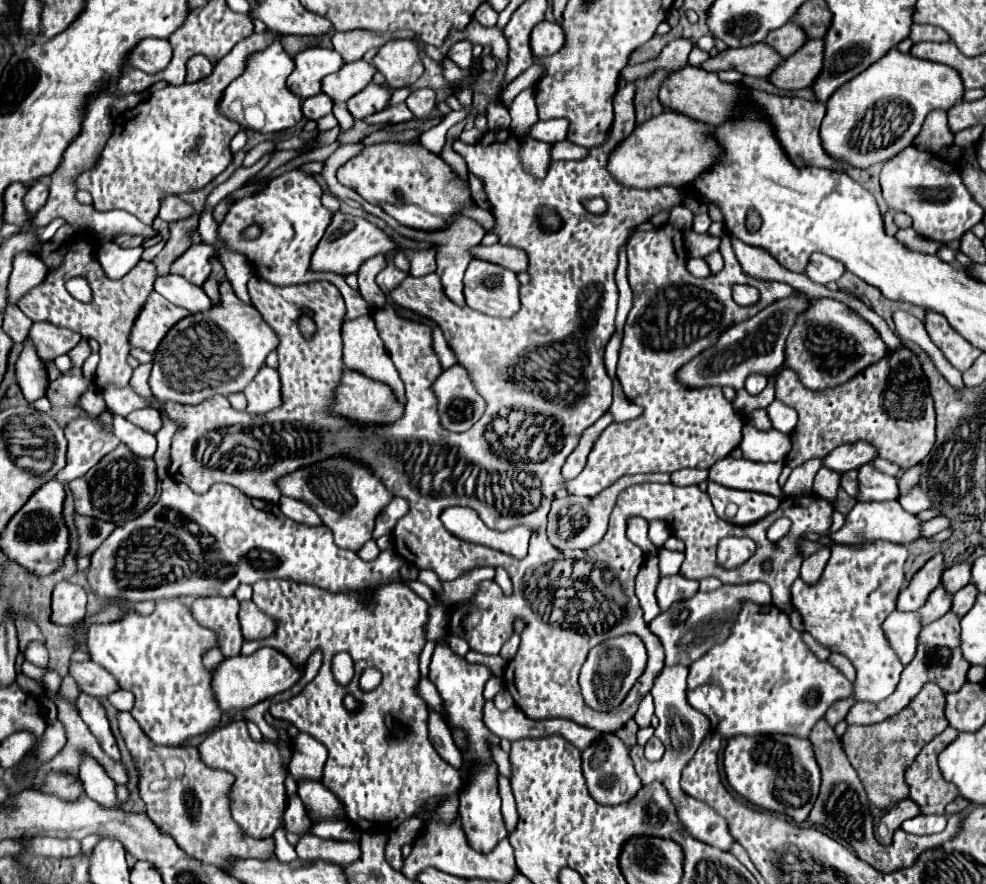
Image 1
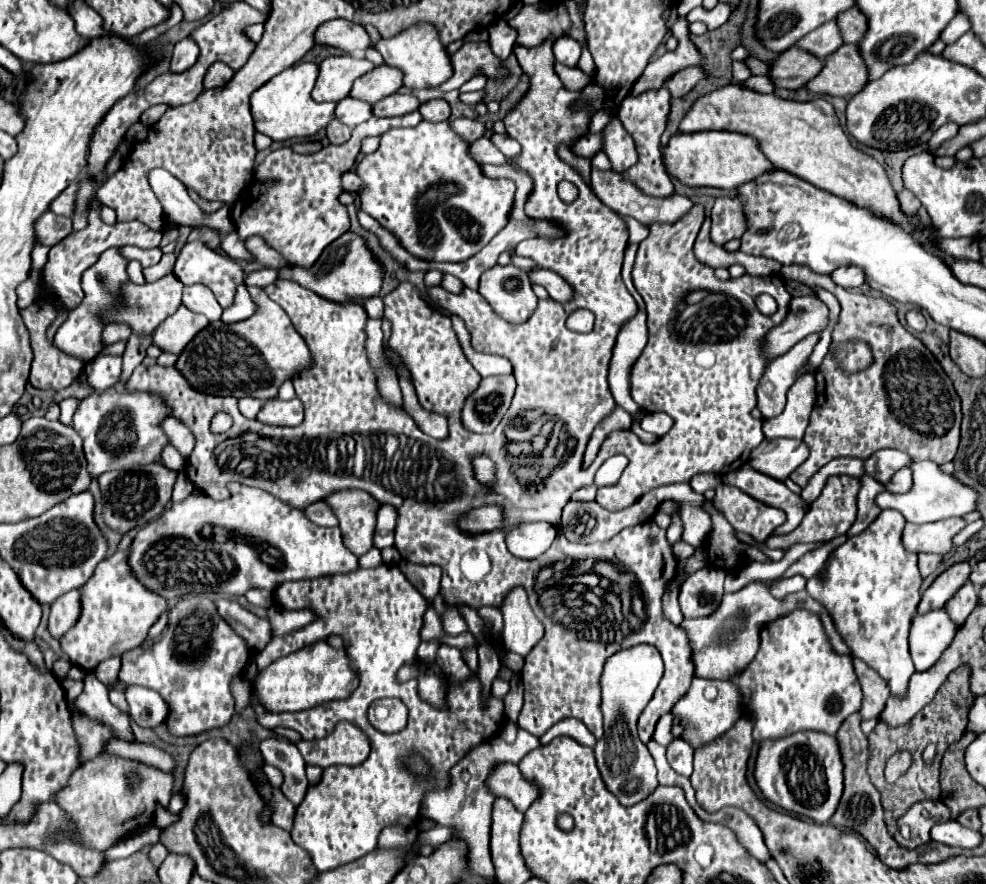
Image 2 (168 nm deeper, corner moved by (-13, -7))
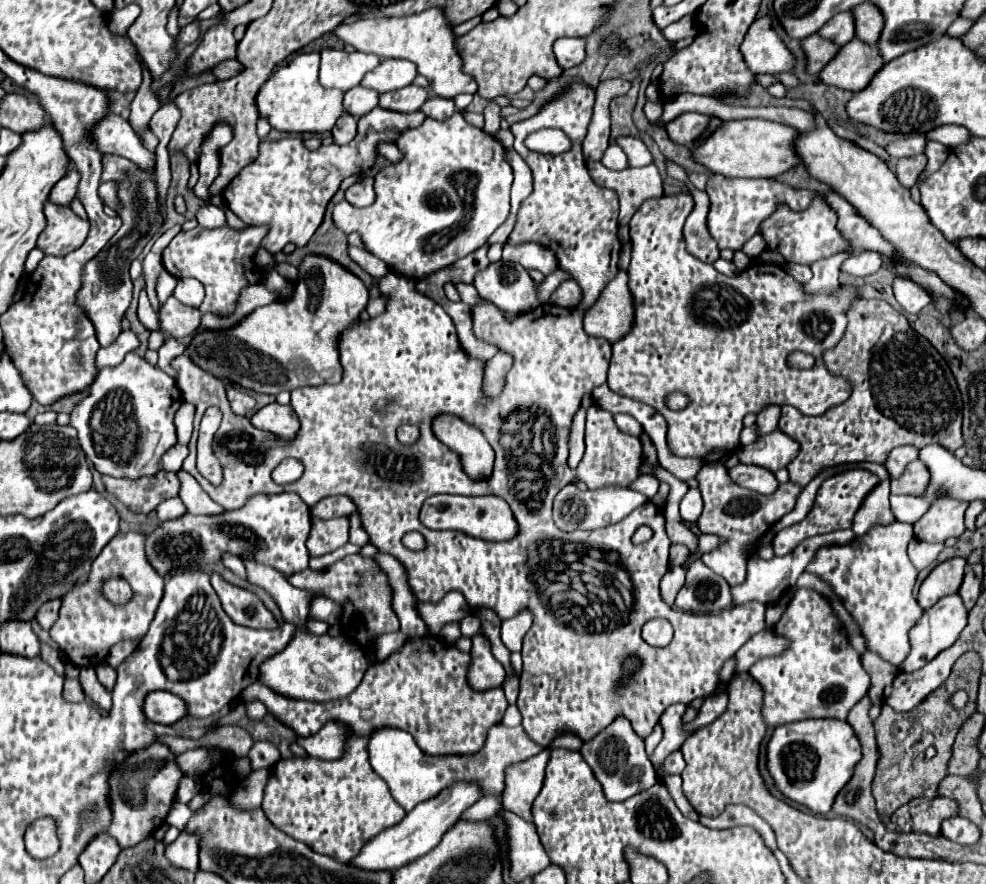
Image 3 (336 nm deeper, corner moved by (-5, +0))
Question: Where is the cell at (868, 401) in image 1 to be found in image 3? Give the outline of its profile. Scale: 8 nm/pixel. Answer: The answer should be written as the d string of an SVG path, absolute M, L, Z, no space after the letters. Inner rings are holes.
M854 299L846 311L846 317L848 327L844 337L836 347L826 349L822 359L832 375L850 381L852 395L842 405L834 405L826 413L816 417L808 417L798 409L792 409L790 405L782 407L778 429L794 437L802 445L798 457L786 467L790 473L790 481L796 485L806 487L822 467L860 461L882 463L884 457L898 445L912 445L916 449L922 449L936 443L948 451L956 451L958 447L962 447L962 397L952 377L952 371L948 369L940 353L924 337L918 339L918 333L908 325L906 317L882 299Z

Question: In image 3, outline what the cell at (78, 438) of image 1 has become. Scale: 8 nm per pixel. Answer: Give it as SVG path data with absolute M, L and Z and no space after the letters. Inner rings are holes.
M128 353L120 365L114 369L100 369L94 383L90 385L90 393L82 399L70 413L70 425L78 431L78 441L86 459L92 461L94 469L102 475L112 477L144 477L160 471L160 457L172 445L176 445L176 429L174 429L174 413L180 407L182 397L174 385L174 379L166 375L160 367L146 363L136 353Z

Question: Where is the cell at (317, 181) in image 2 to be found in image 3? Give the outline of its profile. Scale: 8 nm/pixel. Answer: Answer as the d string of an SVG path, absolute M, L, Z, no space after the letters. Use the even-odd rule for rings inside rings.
M374 107L368 115L358 119L358 133L348 145L322 145L316 151L308 151L302 139L280 139L280 141L260 141L260 153L256 161L246 165L224 189L222 197L230 211L238 215L246 225L258 227L268 225L268 233L262 239L264 249L278 253L284 245L294 243L296 247L306 247L316 229L320 227L326 205L338 191L340 183L348 175L362 173L368 169L376 151L372 147L378 141L394 141L404 129L418 127L424 121L424 113L398 113L382 107Z

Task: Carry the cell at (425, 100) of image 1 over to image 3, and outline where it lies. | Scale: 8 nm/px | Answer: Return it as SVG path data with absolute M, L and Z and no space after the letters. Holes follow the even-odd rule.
M432 97L428 99L422 109L420 109L426 117L434 117L434 119L448 119L452 115L452 111L456 111L456 107L452 105L452 99L442 99L442 97Z

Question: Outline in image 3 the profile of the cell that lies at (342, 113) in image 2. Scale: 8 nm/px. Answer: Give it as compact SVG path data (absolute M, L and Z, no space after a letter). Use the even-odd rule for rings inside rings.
M354 87L344 93L344 109L348 115L360 119L378 105L378 95L366 87Z

